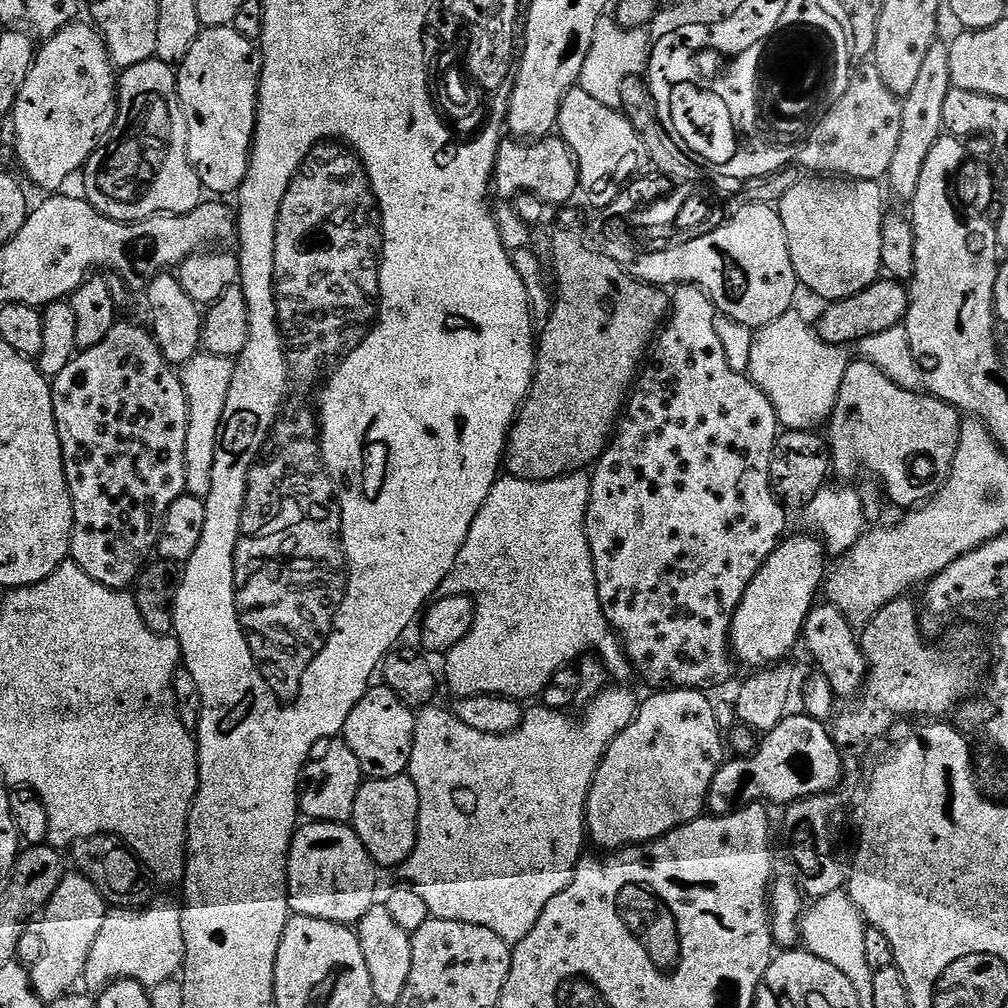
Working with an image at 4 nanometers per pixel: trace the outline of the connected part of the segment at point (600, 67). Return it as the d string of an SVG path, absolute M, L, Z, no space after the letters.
M601 22L596 28L590 54L586 54L586 62L582 62L578 86L586 90L590 98L598 98L598 102L619 109L622 102L622 82L628 76L643 73L647 69L649 57L650 36L643 27Z

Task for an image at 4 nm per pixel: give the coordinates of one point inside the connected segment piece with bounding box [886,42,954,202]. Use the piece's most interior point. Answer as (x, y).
(922, 124)

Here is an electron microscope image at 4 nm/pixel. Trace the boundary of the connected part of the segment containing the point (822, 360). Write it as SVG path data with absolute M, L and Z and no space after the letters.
M793 310L782 314L782 318L774 318L774 322L770 322L753 335L747 375L770 398L776 411L777 421L785 429L803 432L809 426L816 426L812 424L823 425L831 416L832 408L836 405L836 395L842 386L842 378L850 366L850 359L848 360L847 354L844 353L847 351L843 347L828 344L820 339L813 325L807 324L798 312Z

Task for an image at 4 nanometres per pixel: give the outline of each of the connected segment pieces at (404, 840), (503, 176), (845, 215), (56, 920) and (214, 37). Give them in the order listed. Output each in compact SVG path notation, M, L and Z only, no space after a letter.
M378 776L365 779L358 790L358 798L354 798L354 814L351 827L366 846L372 859L381 869L403 865L416 845L416 827L418 826L418 786L414 786L411 776Z
M552 134L535 142L521 142L516 138L504 138L496 155L496 171L493 191L502 197L513 199L521 192L531 192L547 205L564 206L580 188L580 171L565 140Z
M837 176L806 178L808 179L797 179L793 188L778 201L778 211L786 226L796 278L803 287L805 284L810 291L817 292L824 302L845 300L881 279L882 226L886 215L885 189L874 180L852 180Z
M61 875L58 890L54 890L54 894L48 900L46 911L43 913L44 949L41 950L36 965L31 965L30 968L33 987L48 1006L65 996L75 985L72 983L83 977L84 967L90 958L90 946L94 946L94 938L98 938L98 930L102 930L102 922L106 915L105 893L87 876L75 875Z
M236 27L204 28L200 37L190 46L190 54L178 66L176 89L186 118L188 131L188 157L198 174L201 185L209 193L239 193L242 182L248 176L248 164L252 161L252 139L256 133L256 111L260 93L260 75L264 61L257 41L243 36Z

